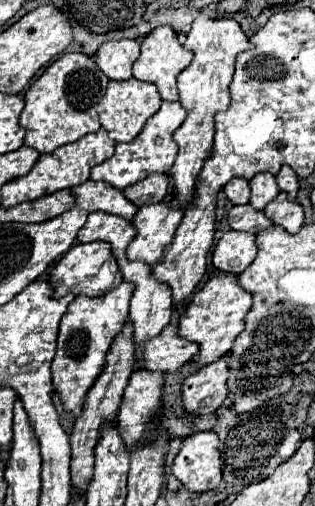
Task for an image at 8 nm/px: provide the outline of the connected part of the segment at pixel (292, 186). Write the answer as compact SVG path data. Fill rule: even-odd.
M283 166L281 172L279 172L275 178L277 178L279 190L287 192L289 200L295 200L297 190L299 190L299 178L297 178L297 174L293 172L293 168L291 168L291 166Z

